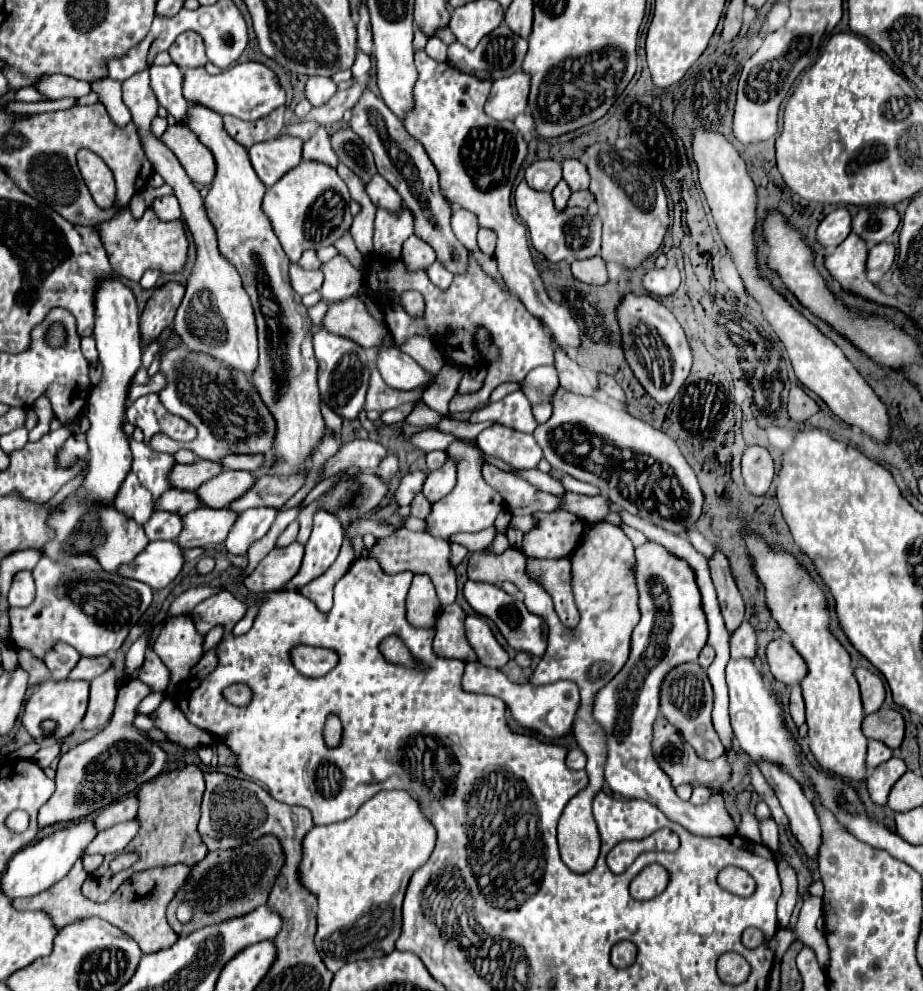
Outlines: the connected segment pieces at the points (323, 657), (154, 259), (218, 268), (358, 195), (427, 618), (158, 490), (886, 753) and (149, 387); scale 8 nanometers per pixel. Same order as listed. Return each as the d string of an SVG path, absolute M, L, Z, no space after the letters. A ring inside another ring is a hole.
M296 645L290 657L294 667L306 677L324 677L338 665L338 653L334 649Z
M124 207L114 219L98 225L98 231L100 231L102 243L106 247L106 253L110 257L116 277L140 281L142 273L148 267L164 271L164 273L176 273L176 271L180 271L180 267L186 261L188 239L186 239L184 223L180 219L164 223L152 213L152 209L148 209L142 219L134 219L130 209Z
M148 69L134 73L132 77L128 77L122 83L122 99L128 105L132 119L140 129L140 135L142 135L142 141L146 147L146 155L148 155L150 163L154 165L154 171L160 173L162 179L174 189L174 195L180 201L182 219L196 243L196 263L188 277L184 301L180 303L178 313L174 317L174 331L180 337L180 341L194 353L206 353L246 375L252 375L258 365L258 341L256 341L254 311L248 301L248 293L242 287L236 267L218 249L216 229L212 227L212 221L208 219L204 199L200 197L198 189L188 179L188 175L184 173L182 165L178 163L174 153L168 147L164 147L150 131L150 121L156 117L158 101L150 87Z
M338 165L338 175L344 179L344 183L348 185L348 191L350 191L350 197L362 205L362 209L368 209L368 203L372 203L364 191L364 185L362 185L362 179L358 179L358 175L352 173L352 169L348 169L346 165Z
M416 573L408 593L408 619L412 625L432 627L434 613L440 609L432 579L424 573Z
M130 439L132 451L132 473L138 475L140 483L152 493L154 501L158 501L166 491L172 489L170 485L170 471L176 465L174 455L152 451L146 443L138 443Z
M870 741L868 743L868 757L866 757L866 763L868 763L868 769L872 771L874 767L882 765L884 761L888 761L892 757L892 749L880 741Z
M142 367L138 373L136 373L136 381L132 381L132 397L128 397L128 403L136 401L138 397L142 395L148 395L148 393L160 393L164 387L166 387L166 375L164 373L156 373L154 377L148 375L146 367Z

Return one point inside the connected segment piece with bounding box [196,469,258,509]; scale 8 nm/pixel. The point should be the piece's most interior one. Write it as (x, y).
(221, 491)

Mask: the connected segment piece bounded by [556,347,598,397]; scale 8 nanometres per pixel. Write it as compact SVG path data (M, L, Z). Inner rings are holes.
M556 347L556 371L560 377L560 387L576 393L576 395L584 395L584 397L596 397L598 395L598 387L584 375L584 371L580 371L578 363L574 363L572 359L566 357L566 353L562 353Z

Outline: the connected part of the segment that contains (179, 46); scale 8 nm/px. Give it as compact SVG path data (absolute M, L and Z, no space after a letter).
M184 31L176 37L172 47L168 49L172 61L184 71L190 67L200 67L206 65L206 55L204 55L204 41L200 41L200 35L194 31Z

